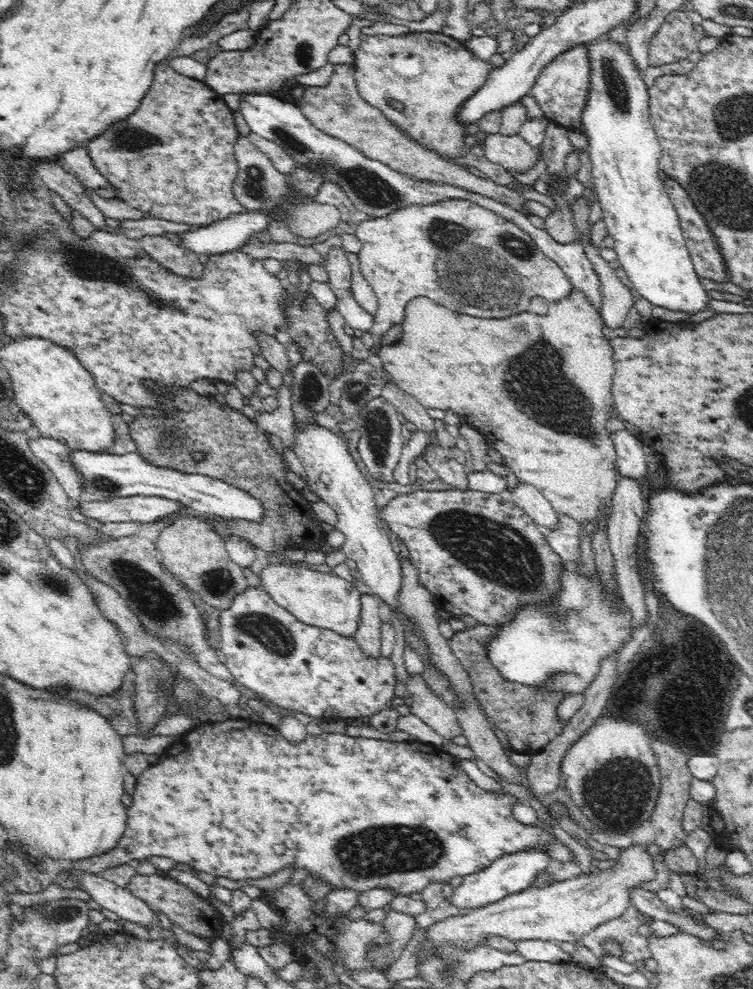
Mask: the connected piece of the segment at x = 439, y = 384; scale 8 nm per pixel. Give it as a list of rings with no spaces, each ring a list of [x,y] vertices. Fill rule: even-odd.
[[[573,286],[572,292],[568,296],[550,302],[546,313],[532,313],[528,310],[512,313],[508,317],[476,318],[475,316],[454,312],[432,299],[418,296],[418,298],[414,298],[406,304],[403,319],[404,334],[402,334],[400,342],[396,342],[394,346],[380,347],[379,350],[378,358],[384,362],[383,368],[388,370],[387,374],[392,376],[391,382],[396,382],[398,387],[414,396],[425,408],[452,410],[459,418],[465,418],[467,423],[484,435],[490,446],[500,452],[504,458],[504,465],[514,472],[520,483],[535,486],[550,502],[556,513],[570,516],[580,524],[586,521],[600,521],[603,516],[610,516],[616,485],[620,480],[616,470],[617,456],[613,439],[615,432],[606,428],[606,422],[614,412],[614,399],[611,398],[610,392],[610,382],[612,376],[614,376],[614,359],[612,358],[614,351],[603,333],[602,317],[593,307],[593,303],[584,296],[581,290],[578,290],[577,286]]]

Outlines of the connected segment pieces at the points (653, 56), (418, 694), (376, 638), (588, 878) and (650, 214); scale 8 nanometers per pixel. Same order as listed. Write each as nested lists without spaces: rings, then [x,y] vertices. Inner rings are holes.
[[[685,10],[672,12],[649,45],[651,66],[686,60],[694,52],[699,52],[697,43],[703,37]]]
[[[412,675],[406,683],[411,699],[411,714],[416,715],[438,735],[447,740],[463,734],[456,711],[444,703],[420,675]]]
[[[363,594],[360,598],[360,623],[358,631],[354,633],[352,639],[358,643],[358,647],[366,655],[376,658],[382,654],[381,627],[382,618],[380,618],[380,600],[374,594]]]
[[[641,844],[636,845],[635,847],[626,847],[621,848],[623,849],[623,855],[620,859],[614,860],[610,859],[608,863],[612,864],[612,868],[607,870],[601,870],[599,872],[591,872],[589,875],[586,875],[582,873],[579,877],[575,877],[573,879],[566,879],[563,881],[560,880],[554,880],[552,884],[546,884],[546,886],[540,886],[538,888],[537,886],[533,885],[530,886],[530,888],[526,888],[526,890],[522,890],[522,892],[516,892],[516,894],[508,894],[504,900],[496,900],[496,902],[492,902],[492,904],[486,904],[486,906],[480,906],[480,908],[468,908],[468,910],[464,911],[460,915],[456,915],[453,917],[448,917],[447,919],[443,921],[438,921],[437,923],[434,923],[433,925],[429,926],[425,932],[425,935],[427,936],[427,940],[424,940],[424,942],[420,945],[420,950],[417,952],[417,958],[418,959],[438,959],[438,951],[440,951],[440,956],[442,956],[442,949],[444,946],[442,944],[449,944],[452,948],[458,948],[458,950],[468,950],[468,948],[474,948],[474,946],[484,946],[484,942],[490,938],[490,936],[502,936],[502,938],[508,938],[508,940],[511,940],[512,942],[516,942],[516,940],[550,940],[550,942],[571,942],[574,943],[575,946],[578,946],[576,942],[580,940],[581,936],[584,936],[586,932],[592,932],[594,930],[594,927],[600,926],[600,924],[606,924],[608,920],[614,920],[614,918],[620,918],[624,912],[627,910],[633,909],[630,895],[629,895],[629,889],[632,887],[638,887],[640,882],[646,882],[649,880],[652,880],[655,878],[654,873],[654,864],[652,863],[652,856],[644,849],[644,846]]]
[[[602,37],[592,43],[588,49],[589,61],[591,67],[590,74],[590,86],[589,92],[586,100],[586,106],[582,110],[582,127],[584,133],[588,137],[588,156],[592,166],[594,166],[594,180],[593,183],[596,184],[596,193],[600,208],[602,209],[602,220],[605,225],[608,226],[608,235],[612,236],[614,240],[613,250],[616,250],[617,261],[622,264],[624,272],[628,274],[628,278],[632,280],[632,290],[638,294],[642,294],[648,302],[652,302],[653,306],[662,306],[662,308],[668,308],[668,310],[704,310],[708,306],[708,294],[704,287],[702,287],[701,279],[698,277],[698,273],[694,270],[694,263],[690,258],[690,253],[688,252],[688,247],[686,244],[686,239],[682,234],[682,227],[678,224],[678,213],[674,210],[674,206],[670,202],[670,197],[666,193],[666,187],[664,187],[664,180],[658,172],[660,172],[660,166],[658,166],[658,158],[662,156],[662,148],[659,144],[659,139],[657,138],[656,131],[654,131],[654,125],[652,125],[650,120],[650,103],[647,102],[646,94],[646,82],[642,78],[641,72],[635,68],[635,62],[632,61],[632,55],[628,51],[627,44],[617,44]]]

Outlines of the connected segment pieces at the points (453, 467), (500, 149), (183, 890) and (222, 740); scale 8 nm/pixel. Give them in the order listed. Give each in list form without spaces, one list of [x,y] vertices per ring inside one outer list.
[[[429,444],[425,448],[424,458],[428,464],[438,473],[438,478],[454,490],[464,491],[468,486],[468,475],[466,468],[461,462],[458,462],[449,450],[441,447],[439,444]]]
[[[488,135],[483,144],[479,145],[478,151],[492,162],[521,174],[533,167],[539,157],[539,151],[520,135]]]
[[[136,873],[126,888],[134,896],[146,902],[164,923],[165,921],[171,921],[186,930],[186,932],[194,934],[194,936],[213,939],[220,938],[220,933],[216,931],[216,924],[222,922],[223,918],[220,916],[220,913],[216,911],[216,907],[204,897],[194,893],[192,889],[178,883],[178,881],[158,874],[146,876]]]
[[[228,715],[228,722],[222,724],[208,724],[192,730],[186,734],[178,744],[174,744],[168,754],[162,758],[158,766],[142,770],[142,776],[138,778],[136,792],[132,798],[132,806],[128,808],[126,816],[126,828],[122,832],[122,838],[114,846],[114,850],[86,858],[86,860],[72,860],[72,868],[61,870],[55,878],[56,885],[66,888],[76,888],[77,882],[71,878],[74,870],[89,872],[100,875],[104,868],[114,868],[122,864],[130,864],[130,860],[144,860],[150,856],[164,856],[172,858],[176,862],[184,862],[191,865],[196,871],[201,870],[212,874],[212,876],[222,876],[230,880],[256,880],[256,878],[266,878],[274,874],[280,868],[303,868],[308,874],[311,872],[320,882],[326,882],[332,888],[351,888],[357,893],[370,888],[389,888],[395,894],[410,896],[412,892],[421,892],[430,882],[441,882],[445,887],[452,886],[462,876],[468,876],[472,872],[480,872],[488,868],[498,856],[518,852],[518,850],[530,850],[539,848],[548,856],[556,860],[570,862],[574,861],[572,851],[564,844],[560,843],[551,829],[547,826],[526,825],[514,819],[512,808],[517,802],[523,802],[510,793],[490,792],[479,788],[462,768],[457,760],[453,758],[439,746],[429,743],[414,742],[402,743],[380,739],[370,739],[364,737],[350,737],[343,733],[325,733],[321,735],[309,735],[306,740],[299,743],[291,743],[282,740],[282,735],[278,736],[275,727],[261,721],[236,719]]]

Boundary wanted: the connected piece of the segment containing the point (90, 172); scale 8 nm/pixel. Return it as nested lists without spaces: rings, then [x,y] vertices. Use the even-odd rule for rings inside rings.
[[[78,146],[70,151],[66,151],[57,161],[63,169],[66,169],[74,178],[77,178],[80,184],[86,188],[93,190],[98,188],[113,189],[116,192],[116,198],[120,198],[115,186],[110,184],[106,178],[99,173],[88,151],[84,148]]]

